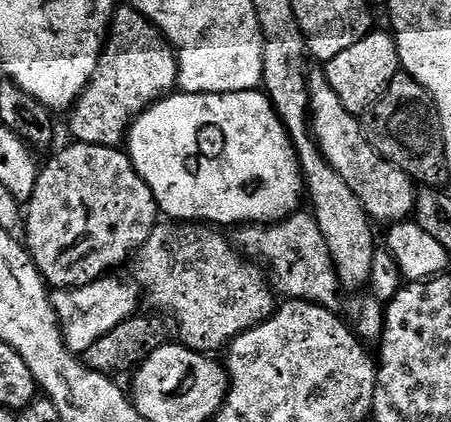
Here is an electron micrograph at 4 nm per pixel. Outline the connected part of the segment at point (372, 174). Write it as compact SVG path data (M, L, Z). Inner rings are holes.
M312 69L309 74L309 89L311 91L311 132L319 143L319 151L327 162L349 188L353 188L353 196L361 200L365 212L376 223L394 224L410 219L415 212L417 197L416 183L401 168L397 168L389 160L382 158L371 147L366 134L363 133L363 123L356 115L350 114L341 104L337 92L327 83L326 73L322 69Z

